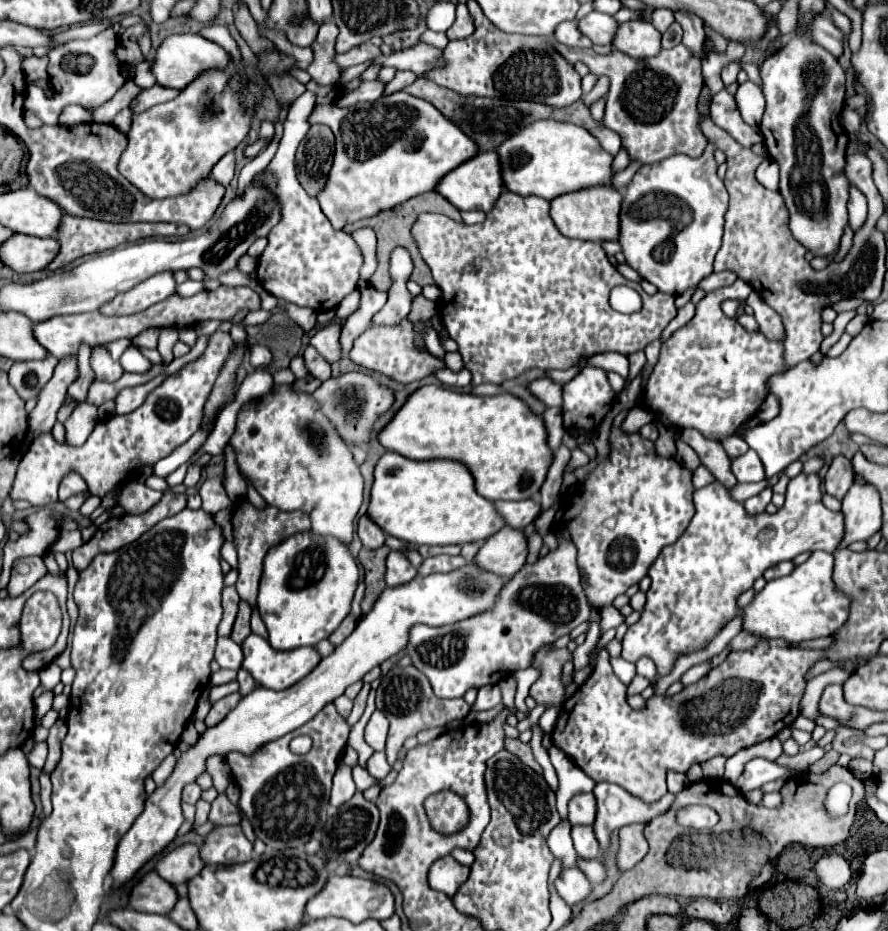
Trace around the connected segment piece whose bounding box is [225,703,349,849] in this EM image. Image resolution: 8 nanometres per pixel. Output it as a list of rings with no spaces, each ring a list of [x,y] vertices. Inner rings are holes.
[[[331,703],[325,705],[321,713],[315,715],[309,723],[285,735],[285,739],[265,743],[253,755],[229,753],[225,757],[227,765],[231,767],[233,781],[241,791],[237,805],[247,815],[255,835],[265,845],[269,845],[271,849],[303,847],[311,839],[311,835],[323,827],[323,823],[327,821],[331,779],[337,769],[339,753],[347,745],[347,735],[349,725]],[[297,735],[309,735],[313,739],[309,753],[293,755],[289,751],[289,741]]]

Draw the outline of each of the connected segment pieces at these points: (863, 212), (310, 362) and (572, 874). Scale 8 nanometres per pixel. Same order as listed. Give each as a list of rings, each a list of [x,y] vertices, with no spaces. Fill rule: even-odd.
[[[851,187],[851,199],[847,209],[849,209],[849,225],[855,231],[857,227],[861,227],[861,223],[865,223],[863,219],[867,217],[867,199],[861,195],[857,187]]]
[[[307,345],[303,351],[303,357],[305,357],[305,365],[307,365],[311,377],[317,377],[321,381],[331,377],[331,365],[325,361],[325,357],[319,355],[319,351],[315,351],[315,347]]]
[[[569,867],[561,869],[559,877],[555,879],[555,889],[567,905],[577,905],[591,895],[593,885],[589,883],[583,871],[579,871],[577,867]]]

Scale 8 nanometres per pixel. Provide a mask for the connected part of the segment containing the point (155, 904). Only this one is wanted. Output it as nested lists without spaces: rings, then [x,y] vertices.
[[[155,871],[145,873],[133,885],[129,895],[129,905],[135,911],[145,913],[167,915],[175,903],[177,903],[177,891],[167,881],[163,881]]]

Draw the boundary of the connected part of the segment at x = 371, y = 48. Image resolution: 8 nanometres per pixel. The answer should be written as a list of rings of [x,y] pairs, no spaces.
[[[365,43],[365,45],[353,47],[345,55],[337,55],[337,63],[339,63],[341,69],[345,69],[345,67],[351,67],[351,65],[359,65],[359,63],[371,61],[371,59],[375,59],[379,55],[381,55],[379,47],[375,47],[373,43]]]

